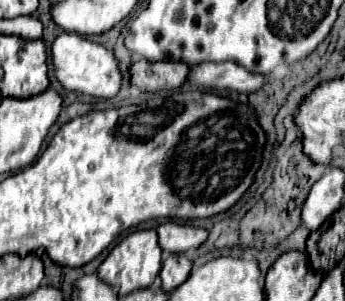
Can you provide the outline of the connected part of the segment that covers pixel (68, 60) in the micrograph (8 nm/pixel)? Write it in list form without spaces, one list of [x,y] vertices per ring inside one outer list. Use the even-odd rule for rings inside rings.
[[[62,32],[54,44],[52,44],[52,64],[54,74],[62,82],[66,90],[90,94],[96,98],[112,98],[120,92],[122,86],[122,72],[118,66],[118,58],[112,50],[106,50],[104,46],[90,42],[86,38],[80,38],[78,34]]]

